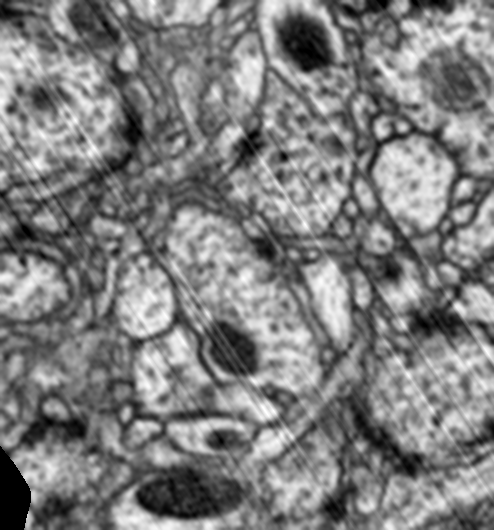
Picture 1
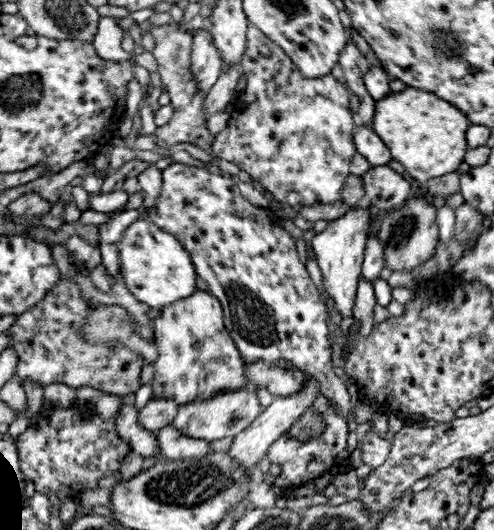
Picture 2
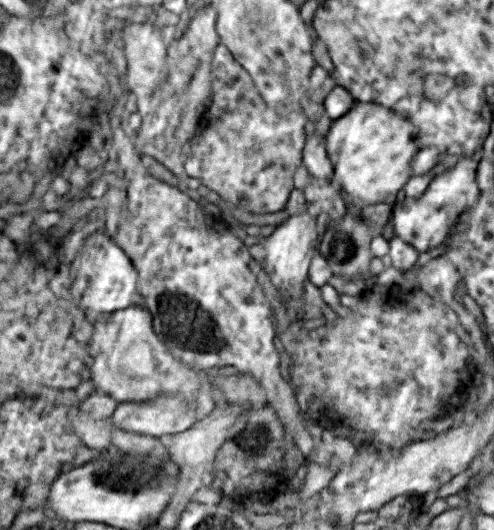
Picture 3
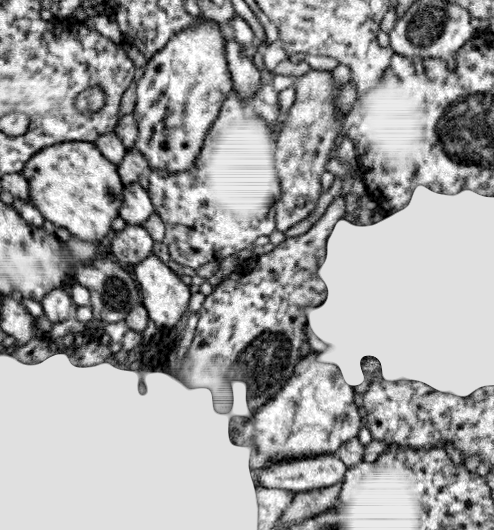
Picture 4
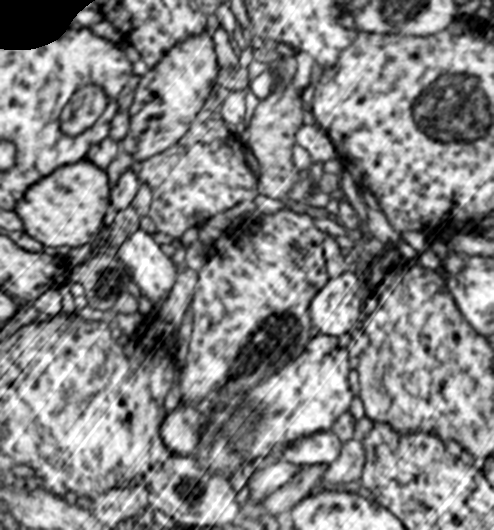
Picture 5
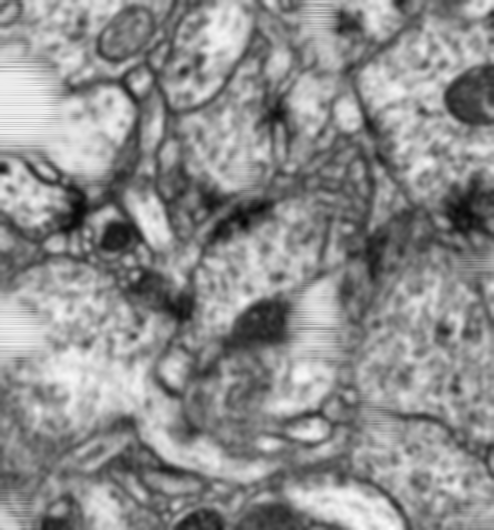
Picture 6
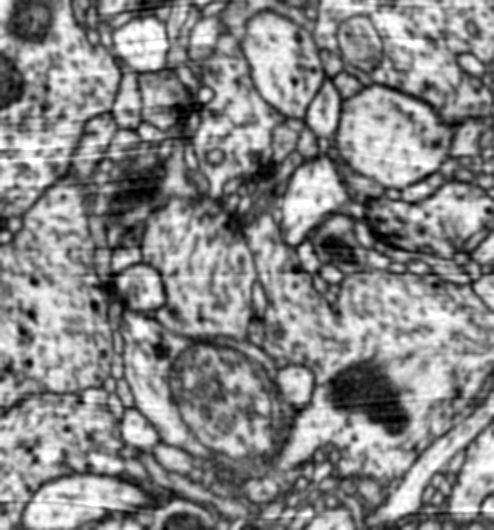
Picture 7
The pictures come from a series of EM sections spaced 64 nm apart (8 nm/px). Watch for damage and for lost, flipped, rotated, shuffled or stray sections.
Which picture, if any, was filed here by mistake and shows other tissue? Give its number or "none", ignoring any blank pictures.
none

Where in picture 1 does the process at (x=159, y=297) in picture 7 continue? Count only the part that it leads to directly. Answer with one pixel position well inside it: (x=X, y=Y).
(x=145, y=306)

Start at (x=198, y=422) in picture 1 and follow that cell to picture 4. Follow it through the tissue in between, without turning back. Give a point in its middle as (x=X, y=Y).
(x=304, y=475)

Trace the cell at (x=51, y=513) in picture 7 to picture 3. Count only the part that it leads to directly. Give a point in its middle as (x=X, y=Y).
(x=124, y=491)

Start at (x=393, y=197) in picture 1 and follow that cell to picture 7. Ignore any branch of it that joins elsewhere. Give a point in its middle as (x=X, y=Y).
(x=389, y=138)

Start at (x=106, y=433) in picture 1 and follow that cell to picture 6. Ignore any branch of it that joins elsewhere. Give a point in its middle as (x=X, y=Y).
(x=306, y=456)

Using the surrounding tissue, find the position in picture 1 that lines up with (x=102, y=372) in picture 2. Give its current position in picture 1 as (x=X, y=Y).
(x=92, y=389)

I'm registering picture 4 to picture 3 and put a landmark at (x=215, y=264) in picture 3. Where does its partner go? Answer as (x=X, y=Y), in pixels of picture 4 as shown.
(x=237, y=309)

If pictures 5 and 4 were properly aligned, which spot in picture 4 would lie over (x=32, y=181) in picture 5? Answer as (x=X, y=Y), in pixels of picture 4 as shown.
(x=38, y=144)

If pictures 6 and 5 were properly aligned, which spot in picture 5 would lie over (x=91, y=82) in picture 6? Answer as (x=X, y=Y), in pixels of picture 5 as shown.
(x=57, y=164)

